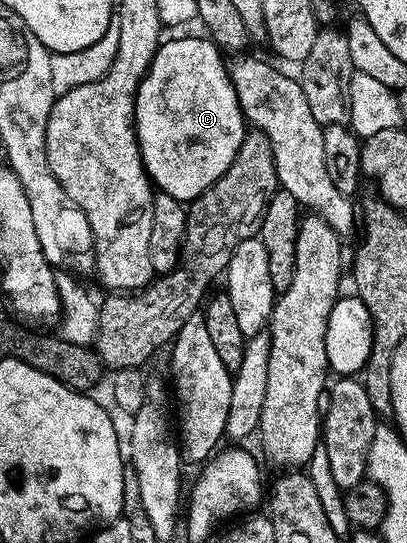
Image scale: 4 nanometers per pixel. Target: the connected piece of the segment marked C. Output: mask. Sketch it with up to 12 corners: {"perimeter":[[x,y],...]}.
{"perimeter":[[165,40],[136,89],[159,192],[191,203],[246,132],[221,48]]}

